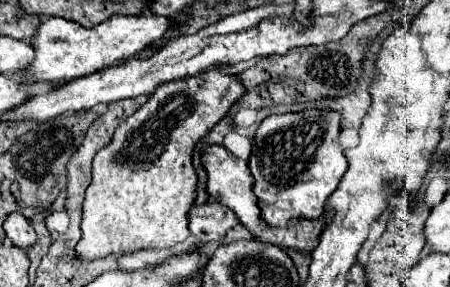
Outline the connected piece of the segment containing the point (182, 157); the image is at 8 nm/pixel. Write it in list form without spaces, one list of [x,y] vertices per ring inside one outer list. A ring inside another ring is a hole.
[[[207,70],[193,78],[159,86],[147,104],[143,104],[133,116],[123,120],[117,126],[113,140],[105,148],[101,148],[93,160],[93,180],[83,202],[83,236],[75,246],[77,258],[81,258],[83,262],[91,262],[111,254],[125,256],[139,250],[163,250],[185,242],[185,238],[189,236],[187,212],[195,202],[197,186],[197,174],[191,164],[193,148],[199,138],[203,138],[243,94],[245,88],[237,80],[237,76],[221,74],[219,70]]]

